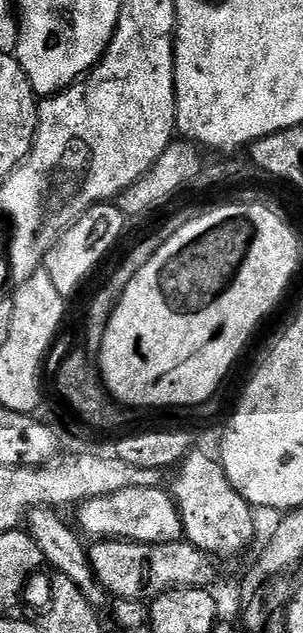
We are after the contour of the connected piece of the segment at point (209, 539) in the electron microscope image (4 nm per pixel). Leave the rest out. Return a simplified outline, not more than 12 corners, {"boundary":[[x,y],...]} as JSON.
{"boundary":[[195,449],[168,490],[185,542],[211,557],[254,539],[250,503]]}

